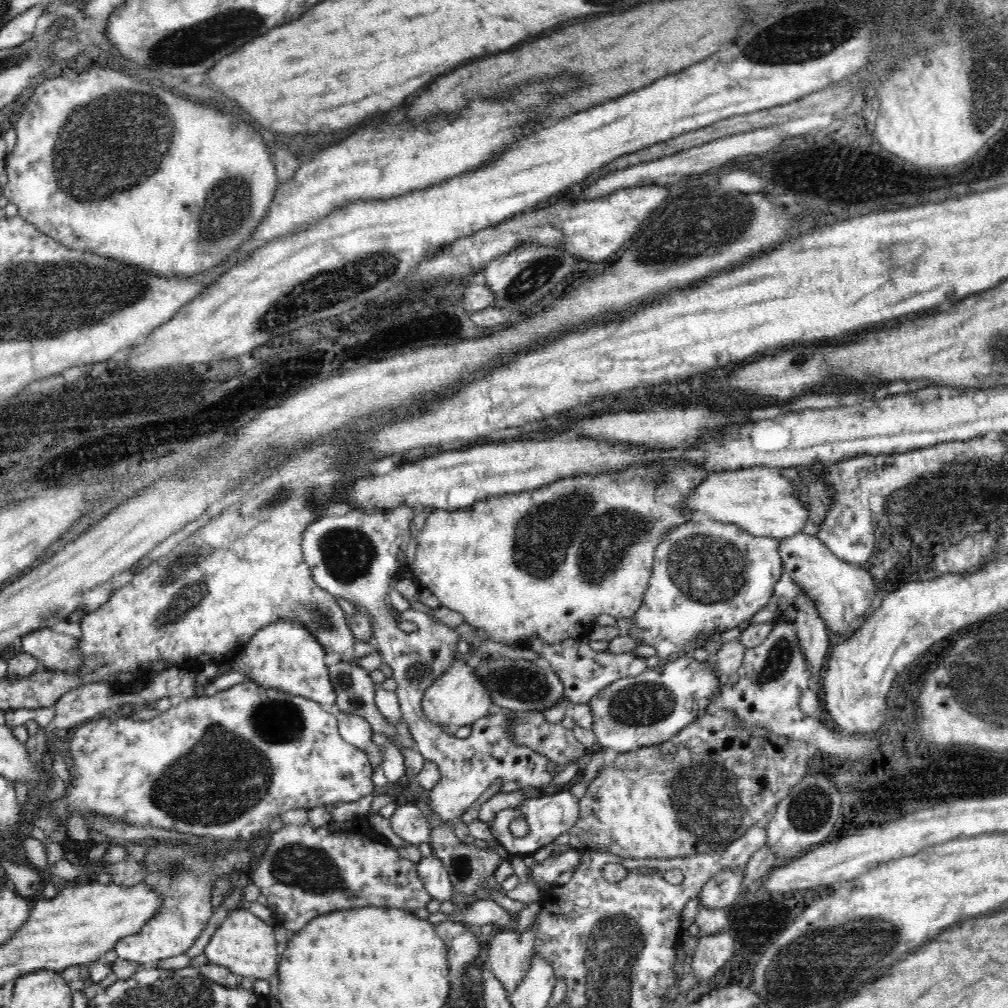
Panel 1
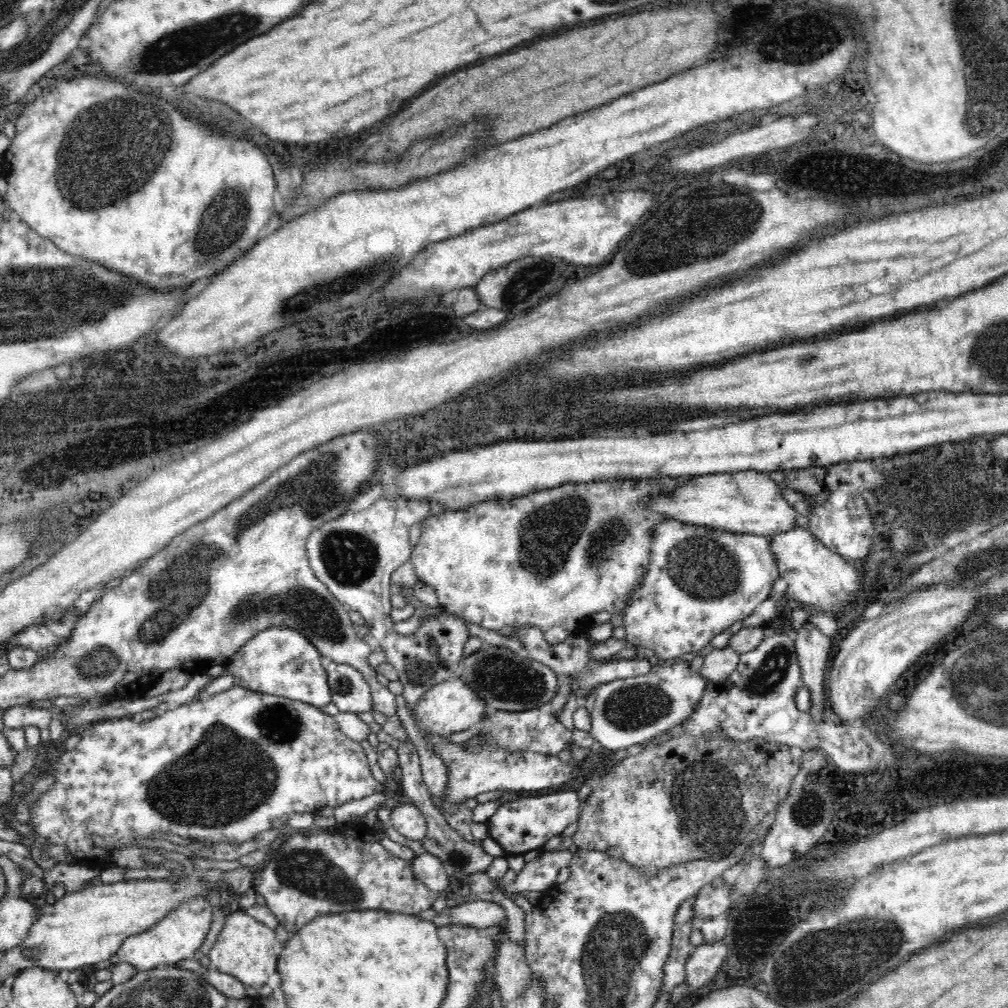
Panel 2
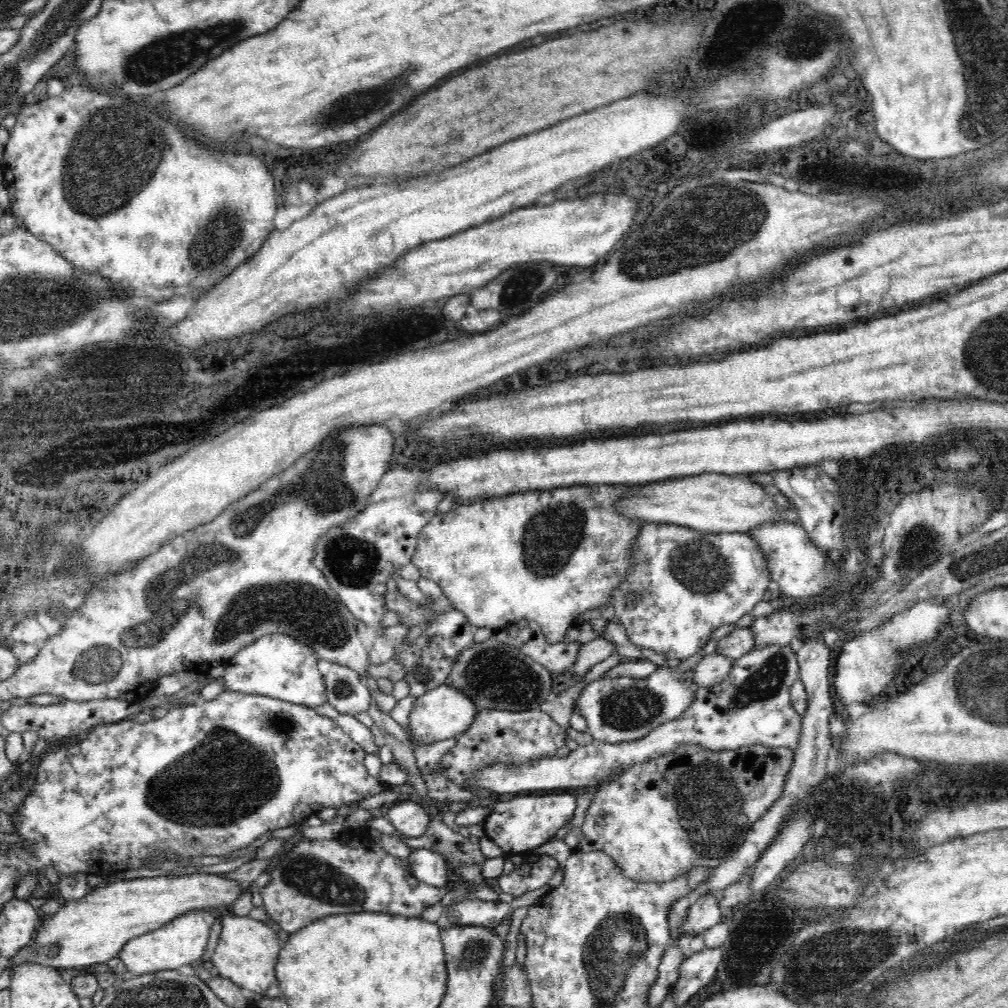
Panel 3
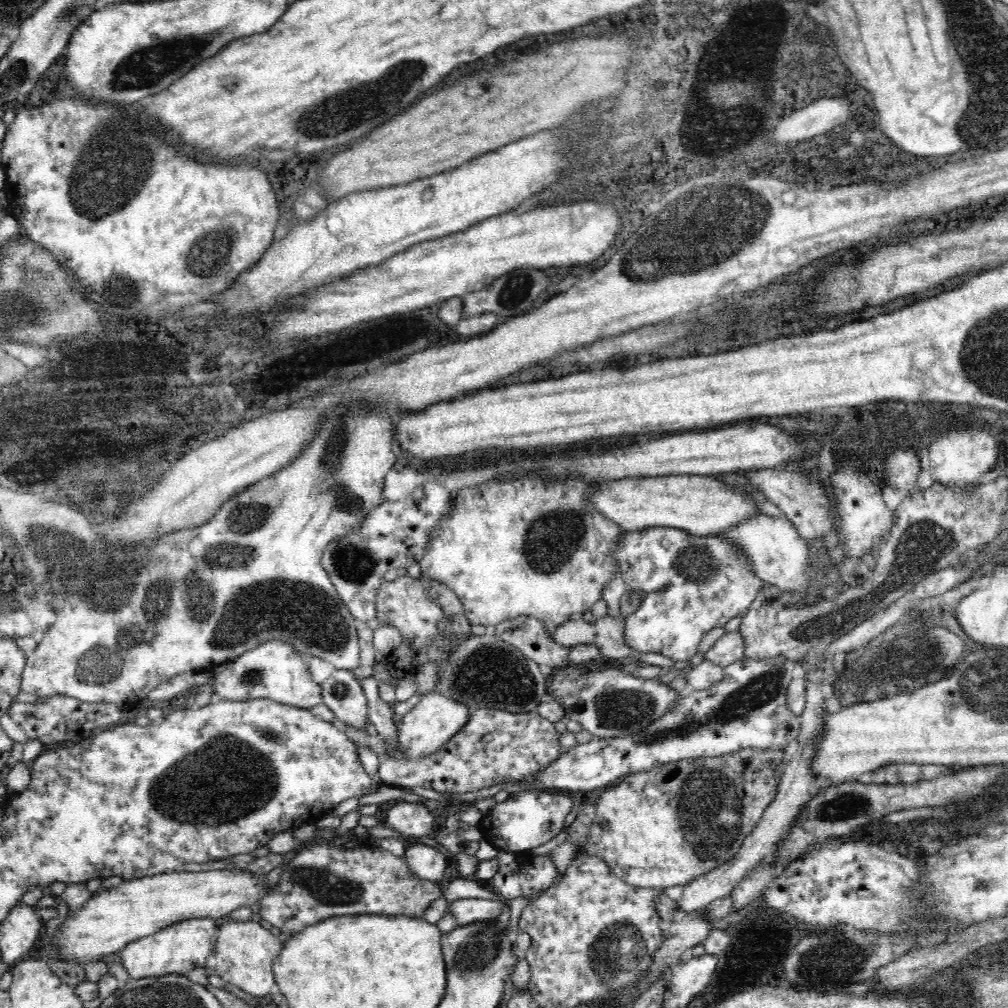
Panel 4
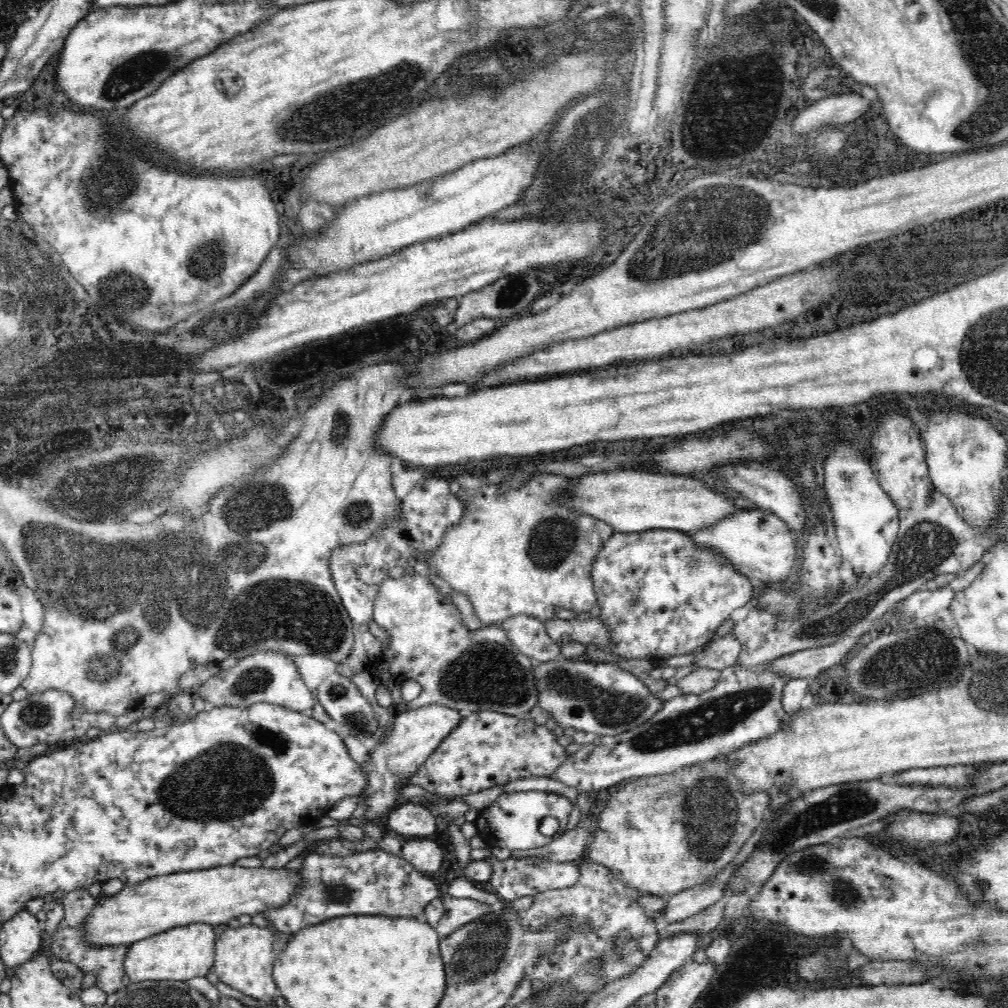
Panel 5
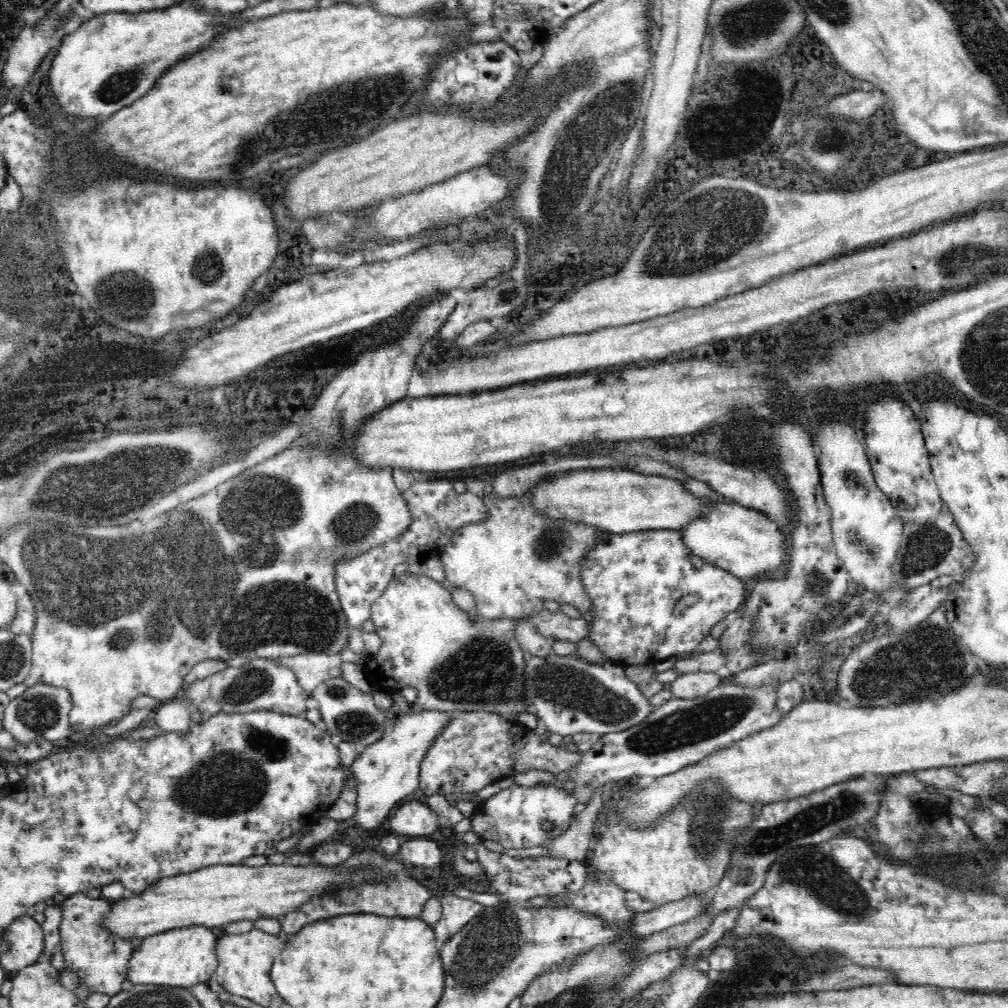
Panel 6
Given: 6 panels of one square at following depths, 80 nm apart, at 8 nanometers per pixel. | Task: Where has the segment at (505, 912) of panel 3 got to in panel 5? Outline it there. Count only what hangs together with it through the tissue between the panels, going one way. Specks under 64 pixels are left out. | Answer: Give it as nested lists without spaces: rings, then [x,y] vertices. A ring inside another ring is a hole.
[[[448,893],[442,896],[442,903],[444,903],[445,914],[435,928],[440,939],[450,936],[456,929],[473,922],[476,918],[496,912],[498,909],[497,906],[488,906],[472,898],[453,898]]]

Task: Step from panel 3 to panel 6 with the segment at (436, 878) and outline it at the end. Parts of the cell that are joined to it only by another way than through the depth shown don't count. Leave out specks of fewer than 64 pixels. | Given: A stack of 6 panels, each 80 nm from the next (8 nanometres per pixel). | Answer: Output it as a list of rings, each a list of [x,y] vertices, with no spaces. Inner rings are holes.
[[[413,838],[406,841],[400,846],[398,857],[415,867],[432,868],[436,871],[439,870],[442,860],[440,846],[427,838]]]

